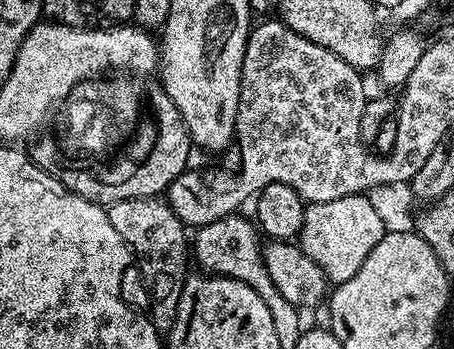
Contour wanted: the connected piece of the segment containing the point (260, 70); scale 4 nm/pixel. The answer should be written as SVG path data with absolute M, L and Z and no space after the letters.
M274 18L274 20L268 21L267 24L260 25L259 28L257 25L247 39L242 77L240 78L239 110L238 116L235 118L234 130L236 133L236 143L239 145L241 151L243 165L238 173L228 173L219 166L206 168L203 172L192 172L193 170L182 172L171 182L169 188L165 189L164 192L164 199L167 204L172 206L176 218L180 218L183 224L189 226L191 229L197 230L203 228L208 222L216 222L225 216L235 215L241 209L238 208L241 204L247 203L246 205L249 205L257 197L258 193L263 192L265 188L273 184L292 186L292 190L296 190L298 196L301 196L303 200L311 204L315 204L316 202L332 202L336 198L366 194L371 191L369 188L372 190L377 189L379 185L376 182L375 176L369 171L363 175L364 170L369 170L372 166L376 166L376 155L360 138L360 118L364 118L364 106L368 99L366 84L362 81L362 76L363 73L359 69L348 66L348 62L344 62L344 58L340 58L336 54L332 54L332 50L328 50L324 46L320 46L300 34L296 34L296 30L292 30L287 24L283 24L281 19Z

